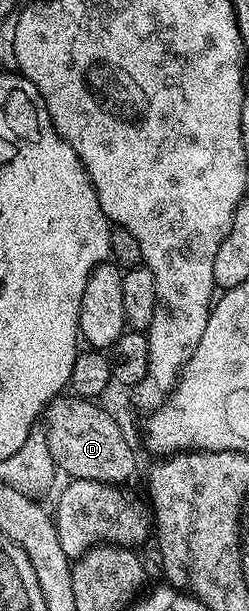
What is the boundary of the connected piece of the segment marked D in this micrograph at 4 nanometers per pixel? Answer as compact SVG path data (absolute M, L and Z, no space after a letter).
M65 398L57 399L55 402L48 405L47 408L44 409L43 419L46 422L46 441L49 442L50 454L53 456L53 462L55 467L65 472L65 477L71 478L73 480L97 480L99 484L111 484L113 486L124 486L124 483L127 482L128 479L131 478L132 475L136 472L136 456L132 453L132 444L130 441L124 437L124 432L120 429L120 424L115 420L114 417L111 416L110 413L107 412L104 408L99 408L99 403L93 402L91 400L82 400L79 398L67 398L68 400L64 400Z

